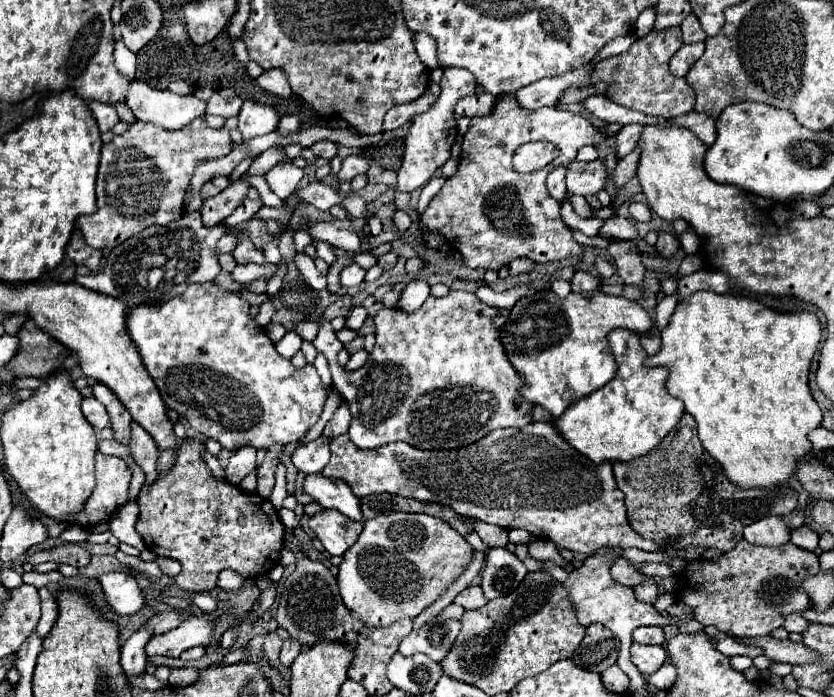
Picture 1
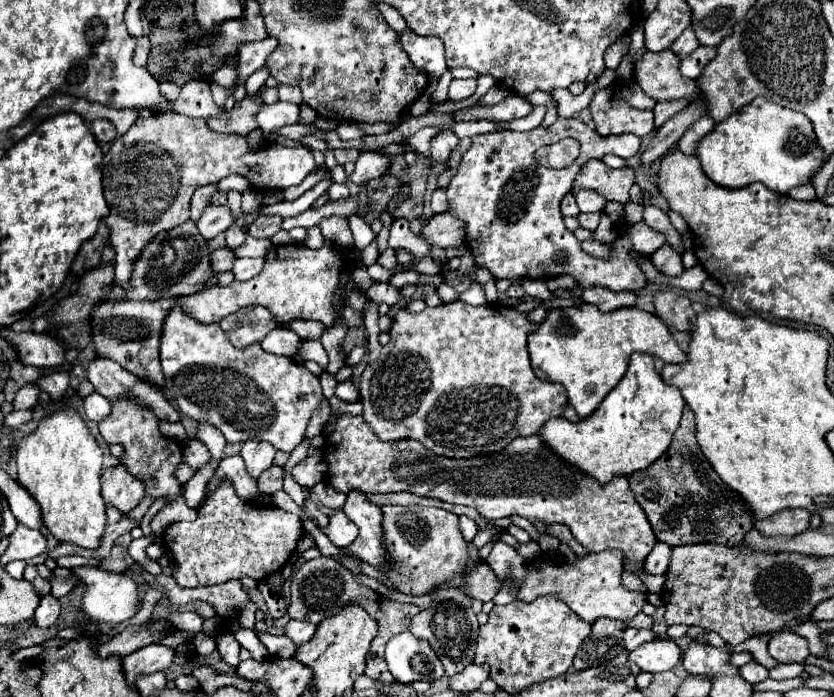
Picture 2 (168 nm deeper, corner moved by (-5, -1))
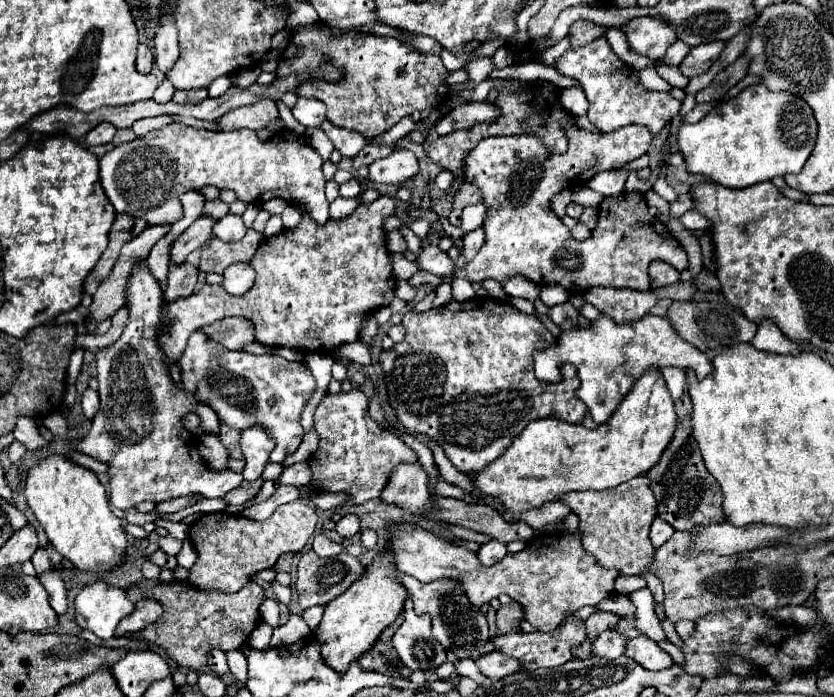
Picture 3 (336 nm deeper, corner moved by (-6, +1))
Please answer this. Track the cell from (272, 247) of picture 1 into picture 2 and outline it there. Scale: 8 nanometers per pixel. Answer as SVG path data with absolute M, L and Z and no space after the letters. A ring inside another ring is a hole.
M232 225L232 227L226 231L226 245L228 245L230 249L236 249L236 247L244 245L244 241L246 241L246 231L244 231L242 227Z

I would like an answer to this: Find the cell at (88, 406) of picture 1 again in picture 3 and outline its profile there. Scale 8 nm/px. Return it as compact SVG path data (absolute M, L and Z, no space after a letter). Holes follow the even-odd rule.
M87 389L87 391L81 395L81 407L83 407L83 413L87 415L87 419L93 419L93 415L95 415L97 409L99 409L99 395L97 395L97 391Z

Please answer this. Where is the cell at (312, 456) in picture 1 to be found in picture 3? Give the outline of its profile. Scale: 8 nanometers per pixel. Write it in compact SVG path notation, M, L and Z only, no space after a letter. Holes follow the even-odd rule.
M297 463L291 467L285 467L279 475L279 485L307 485L311 481L311 469L307 463Z

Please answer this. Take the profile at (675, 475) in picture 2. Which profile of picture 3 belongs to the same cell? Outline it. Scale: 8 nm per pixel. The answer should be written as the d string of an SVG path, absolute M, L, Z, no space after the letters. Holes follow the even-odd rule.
M685 389L683 397L675 403L675 413L679 419L675 435L671 443L667 445L667 449L663 451L663 457L659 459L659 463L647 473L647 477L651 479L653 493L657 497L659 517L665 521L671 521L671 527L675 527L677 531L687 531L687 529L695 531L699 525L711 525L711 523L725 521L723 507L721 507L721 501L723 501L721 489L717 481L713 479L713 475L707 471L703 457L699 453L697 441L693 437L691 409L693 409L691 397Z

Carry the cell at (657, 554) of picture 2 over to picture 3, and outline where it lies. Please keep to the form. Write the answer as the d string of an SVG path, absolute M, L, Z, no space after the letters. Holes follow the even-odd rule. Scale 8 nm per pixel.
M659 517L653 519L653 525L651 525L651 543L655 547L663 545L663 541L667 541L673 533L675 533L675 529L667 521L659 521Z

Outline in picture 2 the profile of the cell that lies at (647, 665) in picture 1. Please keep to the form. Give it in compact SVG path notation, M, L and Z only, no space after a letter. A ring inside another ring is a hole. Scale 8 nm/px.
M650 641L640 645L638 649L630 651L628 657L642 669L648 673L662 673L672 669L678 661L680 661L680 649L674 641Z

